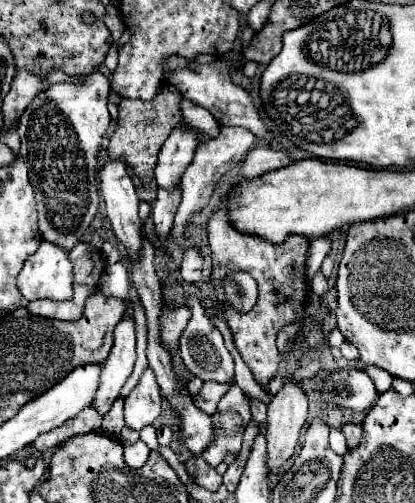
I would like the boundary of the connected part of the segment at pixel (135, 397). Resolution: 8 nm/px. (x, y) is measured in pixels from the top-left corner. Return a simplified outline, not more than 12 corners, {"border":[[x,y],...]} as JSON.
{"border":[[147,369],[125,399],[125,425],[141,431],[161,411],[159,385]]}

